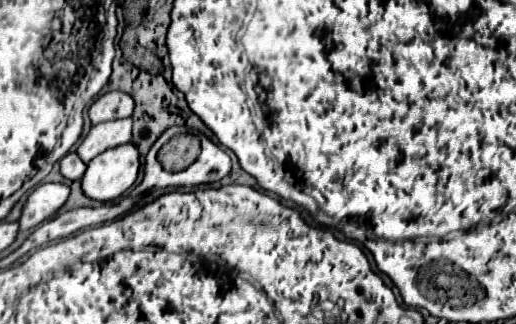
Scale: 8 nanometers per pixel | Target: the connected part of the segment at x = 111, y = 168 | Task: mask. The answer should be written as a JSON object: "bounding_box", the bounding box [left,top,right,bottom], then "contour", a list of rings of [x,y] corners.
{"bounding_box":[81,142,139,202],"contour":[[[133,142],[121,144],[119,148],[111,148],[101,152],[87,164],[87,172],[81,178],[83,192],[101,202],[117,200],[123,196],[139,174],[139,150],[135,150]]]}

